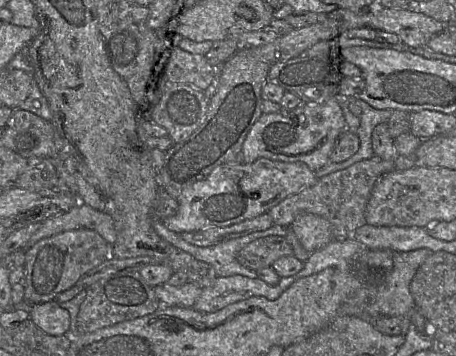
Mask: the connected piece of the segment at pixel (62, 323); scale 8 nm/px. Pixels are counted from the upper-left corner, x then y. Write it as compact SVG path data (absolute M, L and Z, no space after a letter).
M55 300L31 306L30 320L48 335L64 336L70 330L70 314Z

